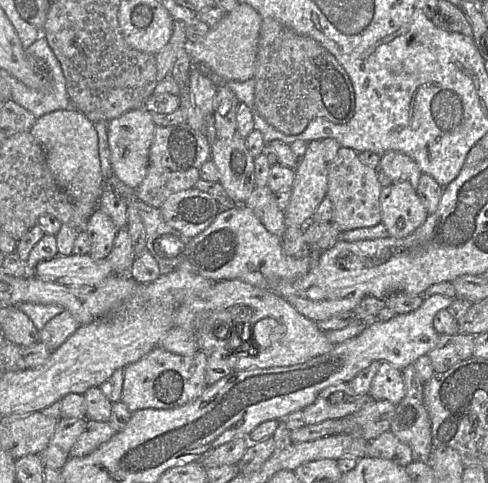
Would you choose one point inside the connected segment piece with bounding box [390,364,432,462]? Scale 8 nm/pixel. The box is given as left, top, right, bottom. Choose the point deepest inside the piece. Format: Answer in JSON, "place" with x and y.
{"place":[411,424]}

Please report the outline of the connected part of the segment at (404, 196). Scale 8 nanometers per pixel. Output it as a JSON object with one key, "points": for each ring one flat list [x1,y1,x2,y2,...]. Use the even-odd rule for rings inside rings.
{"points":[[407,182,391,183,380,193,381,223,386,227,388,236,403,238,414,232,427,219,428,213,417,191]]}

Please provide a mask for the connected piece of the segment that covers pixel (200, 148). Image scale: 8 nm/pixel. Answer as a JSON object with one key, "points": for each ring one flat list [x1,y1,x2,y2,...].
{"points":[[186,122,173,126,156,126,149,150,146,176,134,189,135,197,147,205,160,209,172,194,194,188,200,179,200,168,211,160,212,146,206,136,196,132]]}

